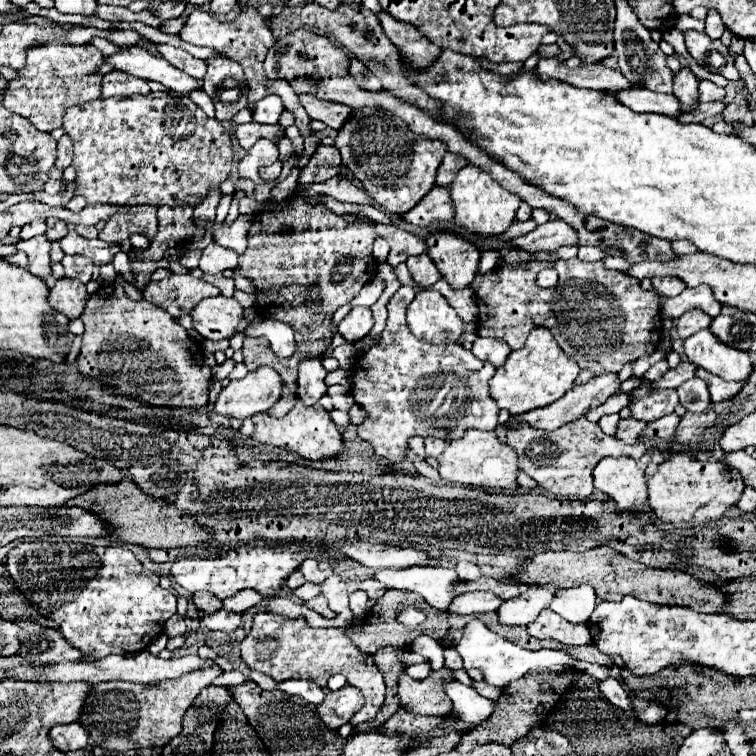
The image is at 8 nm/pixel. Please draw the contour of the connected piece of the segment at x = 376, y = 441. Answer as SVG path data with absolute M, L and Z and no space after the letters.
M400 286L398 292L388 302L388 322L382 332L378 346L370 348L364 356L354 364L352 378L352 396L366 410L366 420L357 427L357 433L362 440L370 443L374 452L392 464L402 462L408 450L408 438L412 436L434 436L442 440L462 438L468 428L476 430L494 430L498 426L500 408L494 404L488 392L488 380L494 376L496 368L490 362L478 360L470 350L460 344L426 344L418 340L408 324L406 324L406 308L414 300L412 286Z

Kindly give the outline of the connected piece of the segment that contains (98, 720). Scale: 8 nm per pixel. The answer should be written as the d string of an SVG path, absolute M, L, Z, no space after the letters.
M210 664L202 670L184 674L174 680L162 680L154 686L134 684L134 682L100 682L94 684L86 696L82 716L78 722L86 728L96 746L128 754L140 748L160 748L166 746L182 730L182 718L192 706L194 698L202 688L210 686L222 670Z

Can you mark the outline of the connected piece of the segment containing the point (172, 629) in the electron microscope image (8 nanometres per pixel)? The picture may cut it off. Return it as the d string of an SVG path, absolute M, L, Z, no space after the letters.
M174 614L168 622L166 622L166 634L172 638L172 636L182 636L186 632L186 622L182 616Z

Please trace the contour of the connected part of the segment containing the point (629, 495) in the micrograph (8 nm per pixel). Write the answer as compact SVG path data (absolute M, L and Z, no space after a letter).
M656 450L640 460L634 458L602 458L594 468L594 488L616 502L618 512L642 512L646 504L644 470L652 462Z

